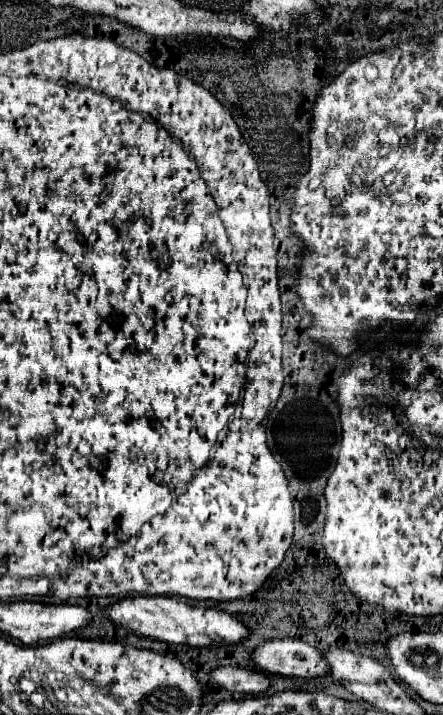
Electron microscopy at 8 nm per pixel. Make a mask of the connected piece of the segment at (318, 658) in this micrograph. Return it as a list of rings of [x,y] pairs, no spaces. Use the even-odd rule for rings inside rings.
[[[300,640],[266,642],[252,652],[258,670],[286,678],[328,678],[330,664],[322,650]]]

